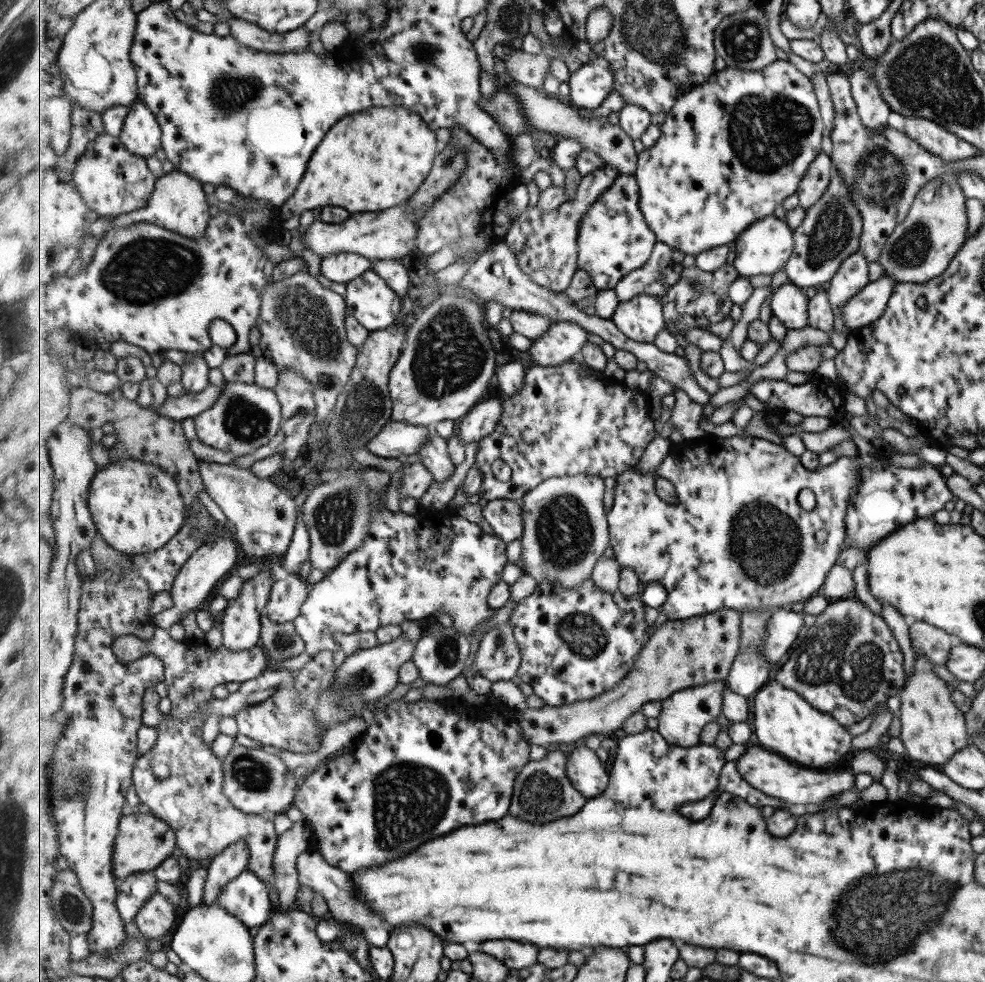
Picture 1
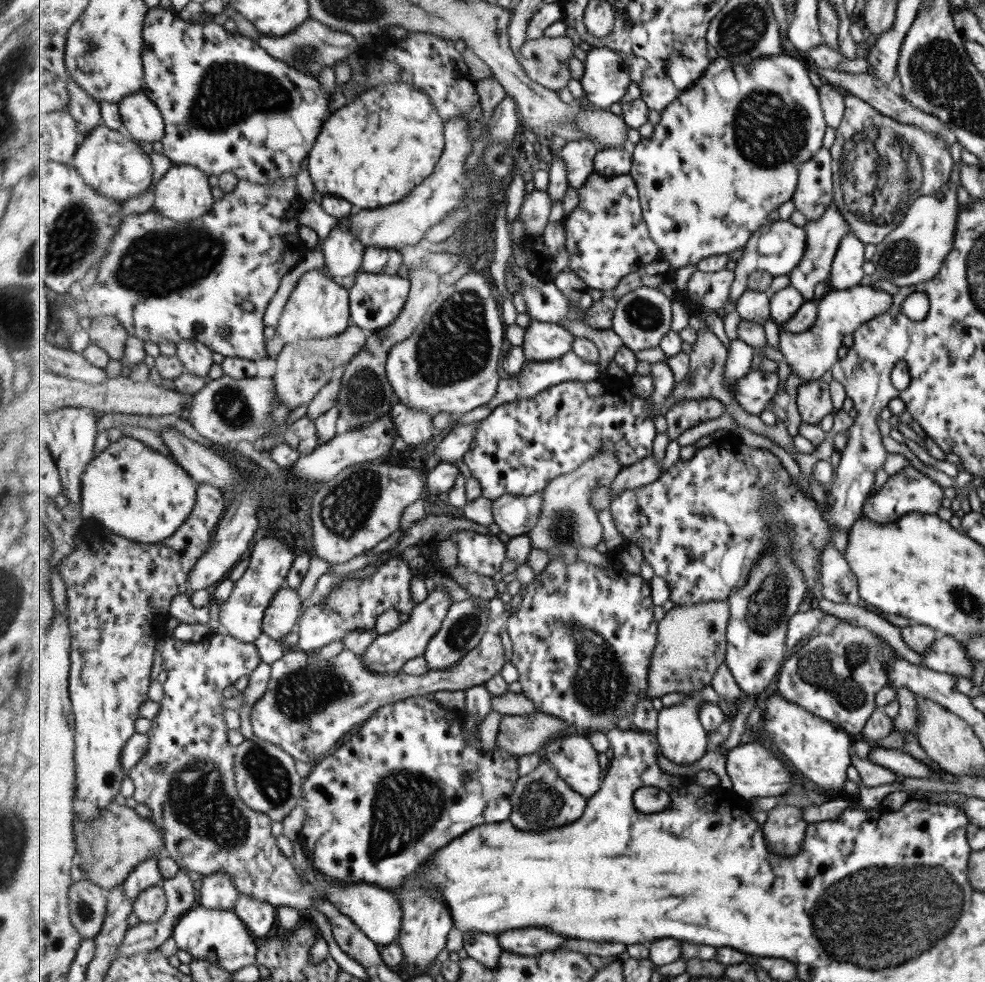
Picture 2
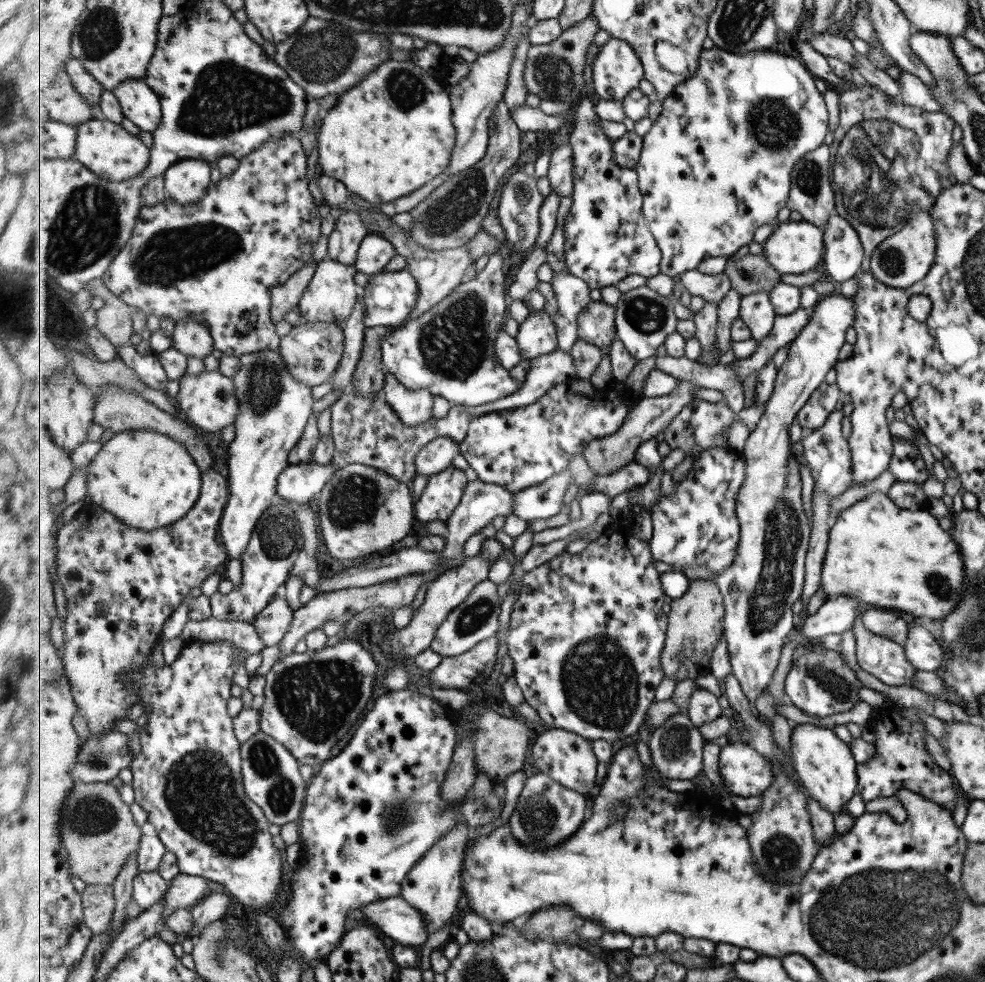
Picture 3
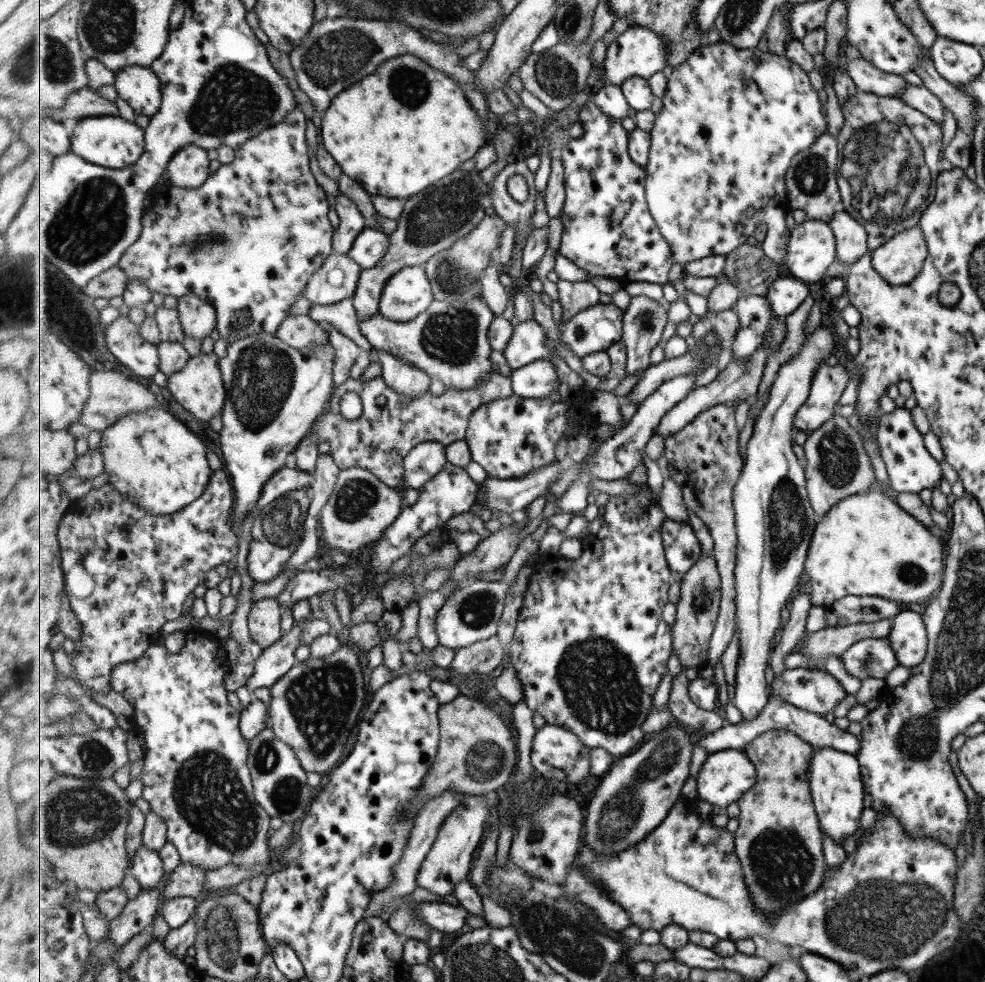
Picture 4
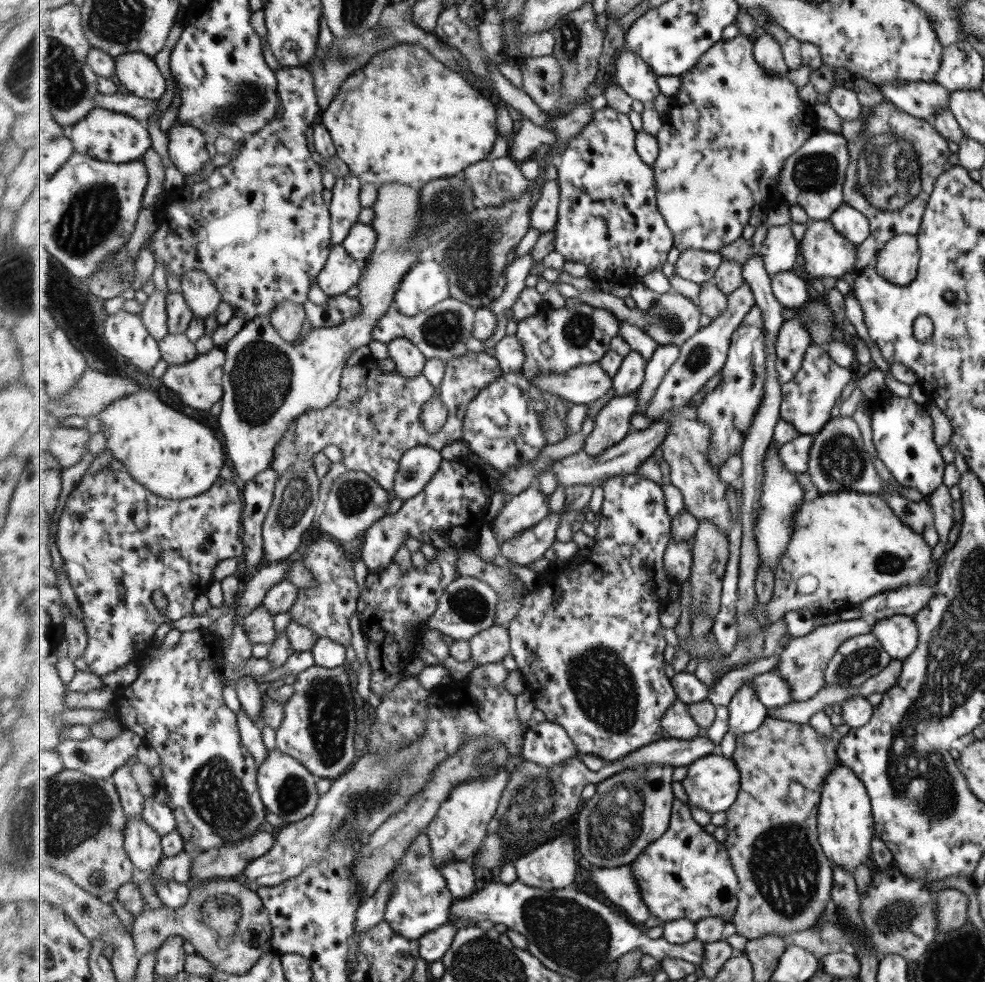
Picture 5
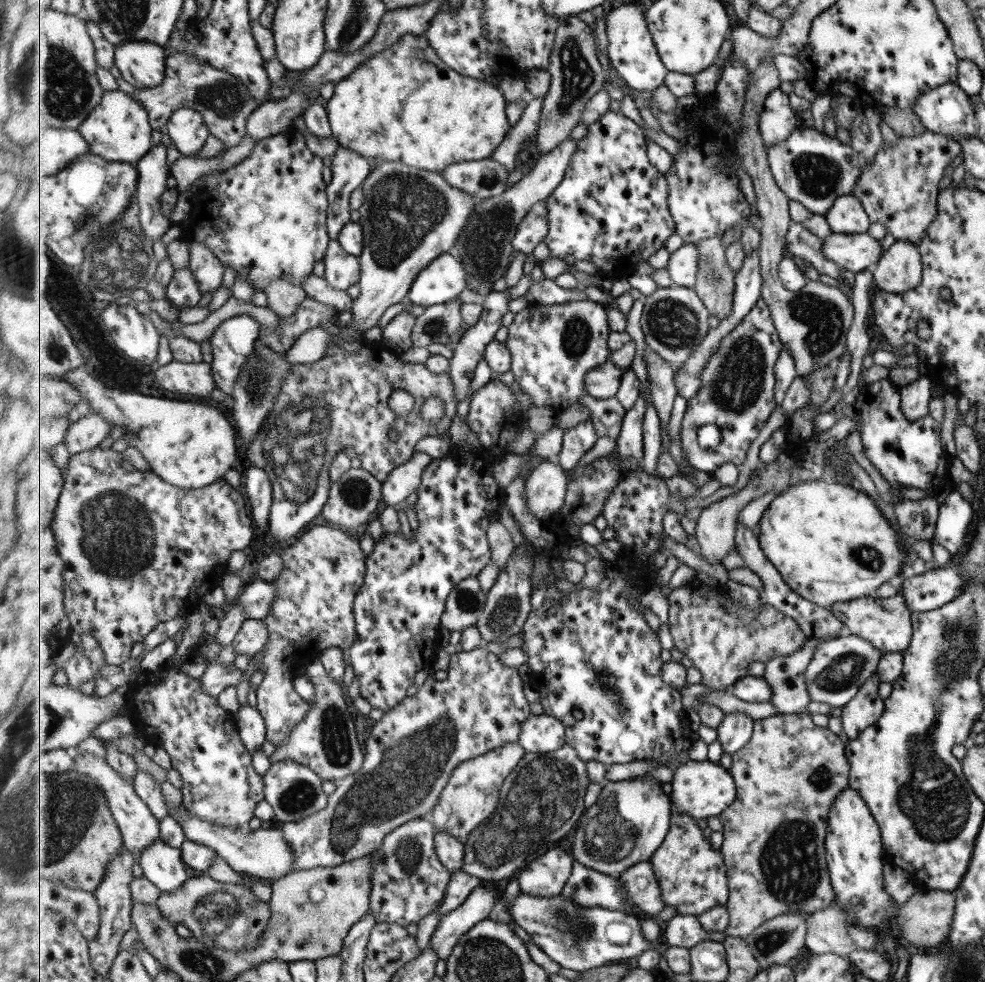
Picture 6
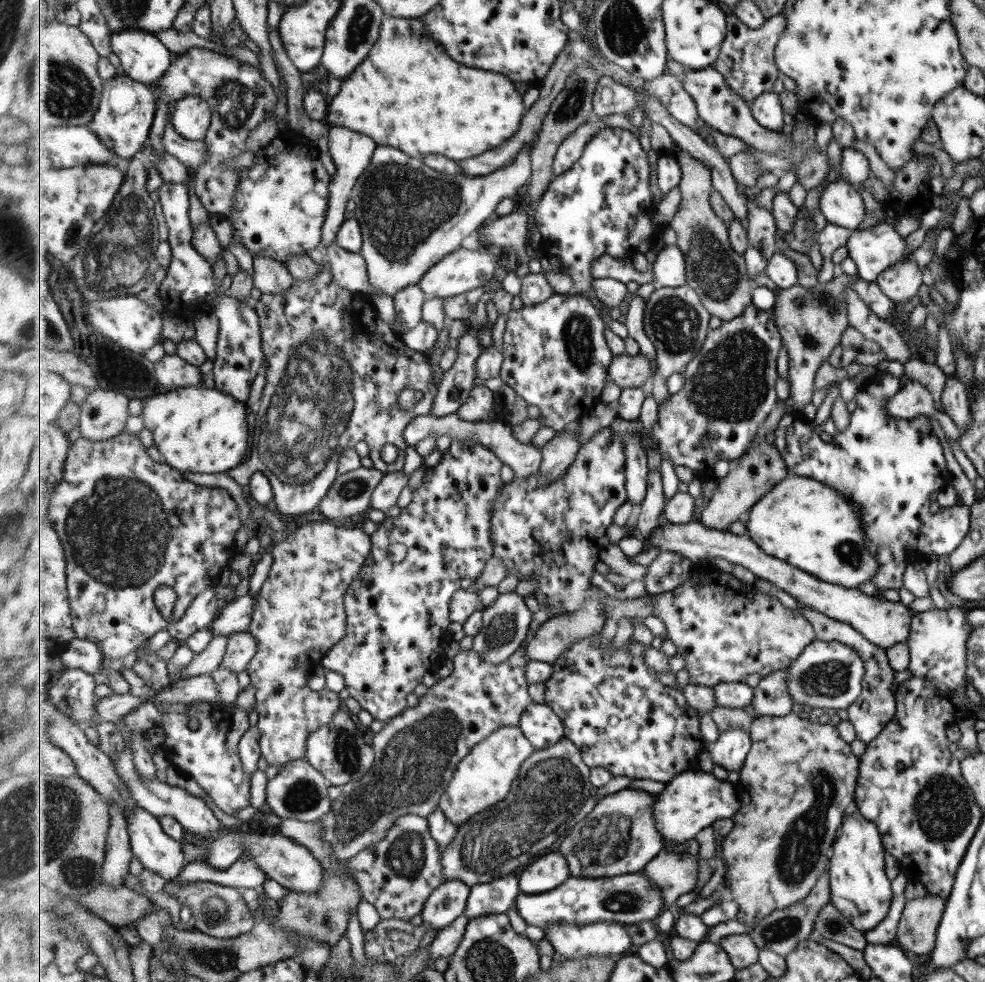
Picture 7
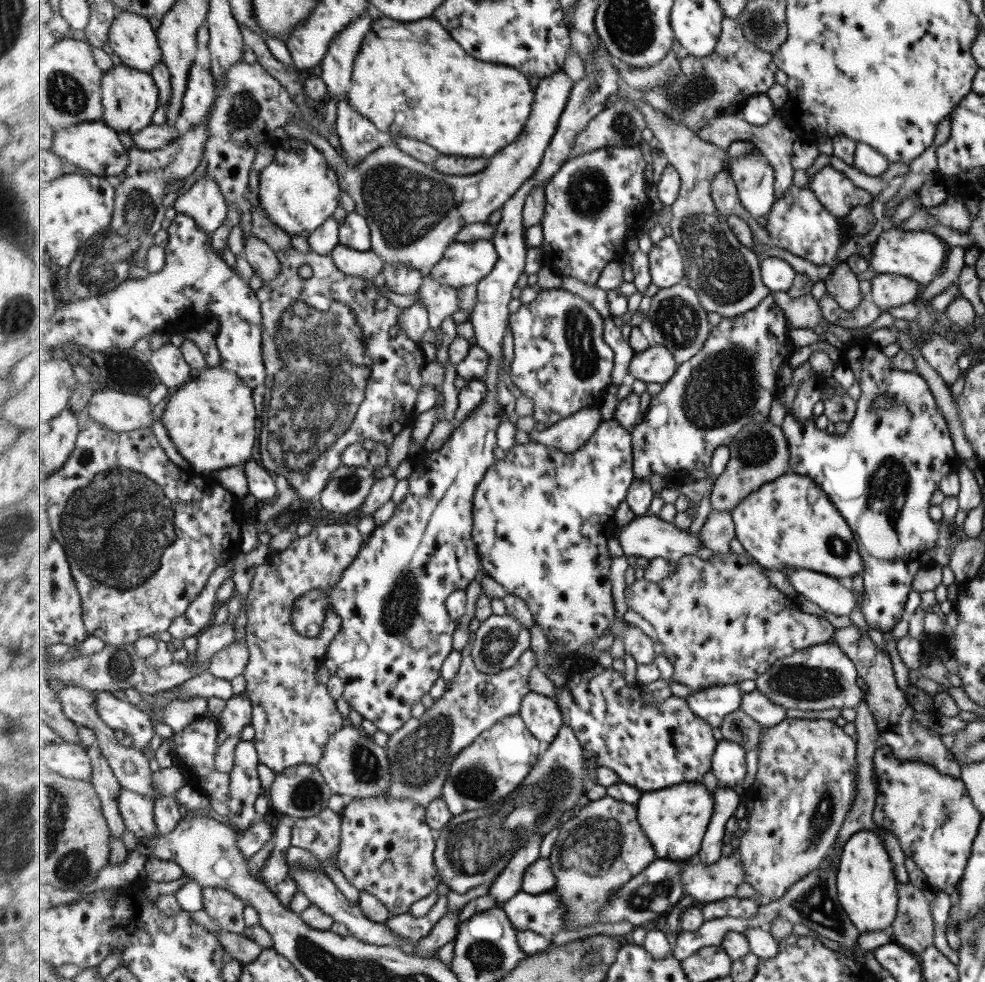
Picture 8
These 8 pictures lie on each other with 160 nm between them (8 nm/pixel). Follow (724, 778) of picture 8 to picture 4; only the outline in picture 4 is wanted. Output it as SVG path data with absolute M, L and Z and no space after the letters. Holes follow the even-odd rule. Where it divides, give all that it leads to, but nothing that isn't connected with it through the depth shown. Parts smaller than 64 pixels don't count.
M819 325L808 335L801 354L777 373L769 400L748 441L741 476L733 487L739 553L735 567L736 621L741 645L733 704L745 720L755 720L768 705L771 696L767 693L767 666L771 665L771 650L784 628L781 612L797 589L812 532L820 520L805 498L806 478L793 452L793 423L808 398L817 367L833 352L835 334L833 330L829 332L829 326Z

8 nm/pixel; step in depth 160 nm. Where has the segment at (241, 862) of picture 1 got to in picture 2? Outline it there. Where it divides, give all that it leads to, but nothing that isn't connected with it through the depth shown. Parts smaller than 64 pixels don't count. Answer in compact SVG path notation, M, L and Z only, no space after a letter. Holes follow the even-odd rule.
M215 873L204 876L198 887L201 906L209 910L235 911L240 894L231 875Z

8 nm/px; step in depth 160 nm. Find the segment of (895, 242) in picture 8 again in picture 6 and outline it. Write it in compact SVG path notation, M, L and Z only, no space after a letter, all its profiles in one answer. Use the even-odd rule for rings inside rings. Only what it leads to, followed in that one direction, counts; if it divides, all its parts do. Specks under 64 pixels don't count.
M866 231L846 235L831 233L822 240L821 252L839 269L845 268L855 274L874 265L883 250L880 240L877 241Z

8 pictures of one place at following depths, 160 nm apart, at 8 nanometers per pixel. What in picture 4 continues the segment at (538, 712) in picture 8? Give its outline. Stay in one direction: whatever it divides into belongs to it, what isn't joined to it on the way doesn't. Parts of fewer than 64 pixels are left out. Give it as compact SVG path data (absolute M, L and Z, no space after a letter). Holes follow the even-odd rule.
M546 724L535 735L531 752L531 764L533 764L535 771L547 780L562 781L576 786L577 783L583 782L583 778L591 775L590 751L591 749L585 746L573 731L562 726Z

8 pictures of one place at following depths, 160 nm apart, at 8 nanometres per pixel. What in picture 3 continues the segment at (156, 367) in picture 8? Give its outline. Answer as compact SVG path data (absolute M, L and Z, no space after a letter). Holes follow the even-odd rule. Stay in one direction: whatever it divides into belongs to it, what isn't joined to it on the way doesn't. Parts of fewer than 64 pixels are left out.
M206 368L201 374L185 374L179 379L180 389L177 393L178 405L185 419L191 425L197 425L209 433L219 432L223 428L234 426L237 415L242 409L242 402L236 393L233 377L221 374L221 371Z

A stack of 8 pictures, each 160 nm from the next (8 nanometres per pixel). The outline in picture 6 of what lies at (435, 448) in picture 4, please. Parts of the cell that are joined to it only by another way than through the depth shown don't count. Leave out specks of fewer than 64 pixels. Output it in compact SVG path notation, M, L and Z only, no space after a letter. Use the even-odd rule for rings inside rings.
M425 452L415 453L404 465L398 466L384 482L383 506L401 506L422 483L425 469L434 458Z

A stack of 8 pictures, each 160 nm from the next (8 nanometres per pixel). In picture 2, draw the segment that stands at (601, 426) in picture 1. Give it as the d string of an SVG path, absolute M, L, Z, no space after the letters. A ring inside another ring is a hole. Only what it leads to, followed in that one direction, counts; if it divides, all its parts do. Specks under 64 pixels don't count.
M602 379L595 381L570 380L549 387L547 390L538 392L531 398L505 403L500 407L497 407L486 420L479 422L479 429L477 429L474 441L471 443L470 449L463 458L470 469L471 475L481 483L483 489L482 496L490 498L493 501L496 498L505 496L506 494L531 496L540 490L542 491L548 484L551 484L553 480L560 477L562 474L572 473L575 469L579 469L581 465L584 465L585 462L591 460L602 450L617 450L617 453L619 453L620 464L625 467L631 466L638 460L643 460L644 458L651 456L653 454L653 442L655 442L655 436L657 436L655 422L653 422L653 418L649 418L649 413L651 413L652 409L651 401L637 396L633 390L629 392L629 390L617 390L617 388L621 388L619 382L613 382L611 388L606 388L605 381Z

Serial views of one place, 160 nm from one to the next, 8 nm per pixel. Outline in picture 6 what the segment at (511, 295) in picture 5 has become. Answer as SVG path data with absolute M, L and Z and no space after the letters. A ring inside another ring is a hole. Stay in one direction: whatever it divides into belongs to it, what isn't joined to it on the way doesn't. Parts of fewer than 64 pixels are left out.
M508 287L502 292L493 292L489 297L482 300L483 313L481 314L481 320L473 327L467 327L459 338L457 338L452 346L454 350L454 356L450 362L451 367L448 373L451 375L454 387L456 388L456 399L461 402L467 392L469 392L469 386L471 386L471 380L475 378L475 370L477 370L477 364L479 360L485 359L486 349L491 342L495 341L495 334L497 330L503 326L503 316L510 312L509 304L511 299L511 287Z

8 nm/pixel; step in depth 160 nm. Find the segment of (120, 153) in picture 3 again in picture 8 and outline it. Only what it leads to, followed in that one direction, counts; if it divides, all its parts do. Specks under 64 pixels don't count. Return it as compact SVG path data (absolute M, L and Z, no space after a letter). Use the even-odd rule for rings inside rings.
M122 63L115 65L109 72L104 73L102 81L105 107L102 120L117 132L126 132L133 137L153 124L153 114L160 105L160 92L151 73Z

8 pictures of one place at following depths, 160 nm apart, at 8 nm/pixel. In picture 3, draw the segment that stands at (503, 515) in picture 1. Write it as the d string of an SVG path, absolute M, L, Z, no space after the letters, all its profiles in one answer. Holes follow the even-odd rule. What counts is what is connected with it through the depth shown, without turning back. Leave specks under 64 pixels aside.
M567 469L565 472L553 475L543 485L530 486L514 494L514 511L518 518L526 524L553 518L563 510L563 498L572 479Z

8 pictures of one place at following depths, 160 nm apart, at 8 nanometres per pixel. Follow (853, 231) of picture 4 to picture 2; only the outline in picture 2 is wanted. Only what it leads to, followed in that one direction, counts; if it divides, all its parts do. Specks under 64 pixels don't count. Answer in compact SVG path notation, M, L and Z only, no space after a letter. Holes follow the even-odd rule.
M851 232L840 241L832 260L831 276L827 279L827 284L835 291L852 289L863 278L863 245Z

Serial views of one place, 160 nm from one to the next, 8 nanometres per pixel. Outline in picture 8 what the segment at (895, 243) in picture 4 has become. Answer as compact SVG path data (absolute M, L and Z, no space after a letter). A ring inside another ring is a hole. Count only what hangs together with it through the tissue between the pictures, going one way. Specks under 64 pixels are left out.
M877 274L870 284L868 297L880 311L914 302L918 295L918 284L895 274Z

